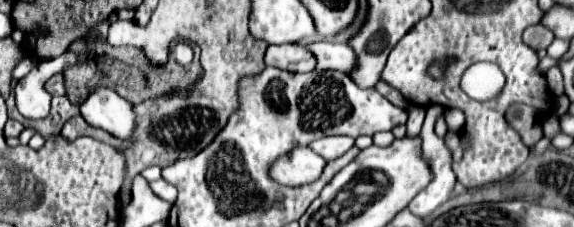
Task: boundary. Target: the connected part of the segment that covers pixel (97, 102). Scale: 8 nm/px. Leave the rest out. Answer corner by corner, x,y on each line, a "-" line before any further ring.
96,87
86,101
80,103
80,115
92,125
130,141
134,131
132,105
110,87

